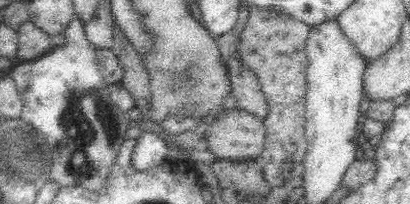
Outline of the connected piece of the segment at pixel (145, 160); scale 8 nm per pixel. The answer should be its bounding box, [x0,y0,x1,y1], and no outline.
[131,131,169,172]

